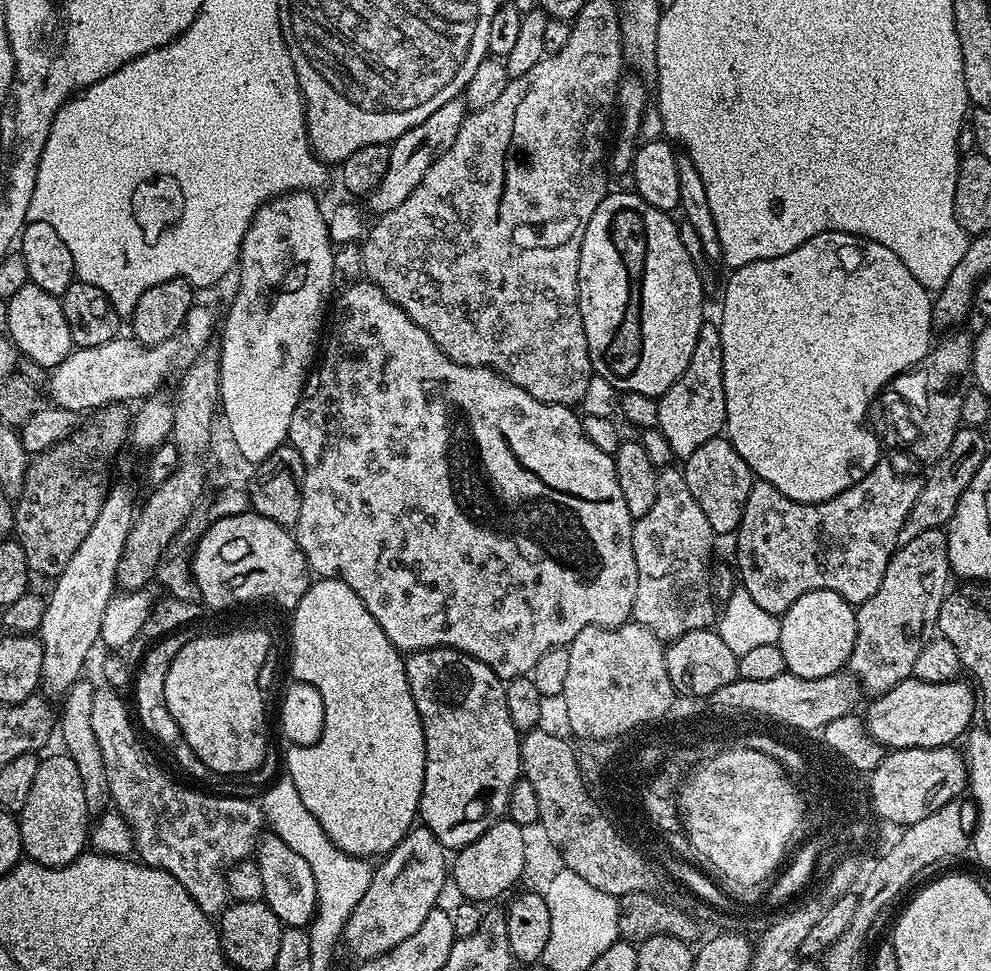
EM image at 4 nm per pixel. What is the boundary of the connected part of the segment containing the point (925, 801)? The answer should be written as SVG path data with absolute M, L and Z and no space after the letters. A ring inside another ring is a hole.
M959 747L897 748L889 751L866 780L871 811L888 824L907 826L933 814L952 800L959 800L968 788L968 762Z

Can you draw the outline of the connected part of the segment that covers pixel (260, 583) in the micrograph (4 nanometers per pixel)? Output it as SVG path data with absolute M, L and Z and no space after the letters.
M251 510L214 522L192 552L192 573L200 591L200 600L212 608L232 608L239 600L273 600L280 608L295 610L310 583L310 569L300 544L289 529Z

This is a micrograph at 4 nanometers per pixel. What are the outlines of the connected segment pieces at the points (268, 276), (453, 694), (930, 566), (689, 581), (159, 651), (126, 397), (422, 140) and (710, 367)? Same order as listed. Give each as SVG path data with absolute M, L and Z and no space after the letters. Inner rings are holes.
M308 190L273 196L254 214L240 244L240 289L232 296L228 317L222 320L220 406L230 422L240 455L252 466L270 458L270 454L274 454L274 450L281 448L288 439L294 406L298 406L304 394L318 356L318 345L326 324L324 303L334 292L332 233L328 231L325 209L320 209L319 202L312 196L315 195Z
M427 648L421 652L413 652L404 661L406 678L410 682L410 694L414 698L414 706L418 706L418 714L422 722L422 734L424 735L424 745L426 746L426 766L424 767L424 781L422 782L422 798L420 799L419 819L423 827L429 828L438 838L438 842L446 850L459 850L470 846L474 838L482 838L490 826L494 826L498 821L505 819L510 802L510 790L514 790L517 780L521 779L522 769L520 767L520 738L521 733L516 731L514 722L510 718L510 710L506 706L505 681L490 670L478 658L474 658L465 652L459 652L453 648Z
M931 528L911 542L899 545L892 553L886 566L886 574L882 574L882 586L866 598L856 608L856 637L854 650L850 654L846 668L851 675L860 681L865 693L879 694L898 686L909 679L914 670L914 662L926 646L926 642L937 635L938 614L942 610L942 602L950 591L950 569L948 566L948 533L944 528Z
M676 466L661 467L656 474L654 506L646 514L635 517L632 525L632 545L638 566L632 620L646 626L662 642L677 640L690 630L712 628L717 619L717 605L712 605L710 568L708 572L712 539L710 522L706 522L702 506L694 502L683 471Z
M188 630L170 632L167 636L162 636L155 641L151 645L152 649L141 658L140 669L135 669L134 672L134 686L136 682L134 716L143 731L145 728L146 731L153 732L172 751L172 756L180 763L182 771L189 772L196 780L204 780L206 778L209 779L210 776L208 767L196 757L194 750L190 750L186 738L182 738L174 718L168 713L166 708L166 674L170 671L170 662L174 658L178 658L178 650L182 650L182 646L186 646L186 642L190 642L192 637L193 633L191 631L188 632Z
M200 302L193 303L192 309L186 314L184 326L176 333L174 339L164 344L139 344L135 338L124 334L117 335L116 339L106 342L102 346L73 347L71 354L57 368L51 369L46 385L46 392L52 395L51 403L57 408L68 408L77 414L88 414L97 408L105 408L107 404L121 402L143 401L145 398L157 395L160 388L168 380L168 375L176 368L176 363L186 366L203 348L213 343L212 331L218 328L218 316L211 312L206 305Z
M463 99L451 100L446 102L446 106L438 106L438 110L434 110L434 114L430 114L430 118L418 122L418 126L406 130L406 134L402 134L397 140L392 141L388 173L386 178L382 178L382 182L378 182L375 190L368 193L367 211L383 214L402 206L402 202L406 202L406 198L410 198L410 194L414 194L414 190L422 182L426 170L430 170L430 166L434 166L436 159L442 154L446 154L446 150L450 150L450 146L454 146L454 138L458 138L458 130L462 130L462 122L469 111L470 109Z
M706 322L698 330L698 342L686 370L658 398L658 422L656 427L665 435L670 450L677 461L683 462L715 436L724 432L726 422L726 390L722 382L722 334L716 322Z

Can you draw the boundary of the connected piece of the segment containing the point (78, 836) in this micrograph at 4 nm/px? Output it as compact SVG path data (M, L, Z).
M45 755L41 759L26 806L22 806L18 814L18 823L23 855L35 864L61 868L74 862L85 851L90 840L90 817L82 777L69 755Z

